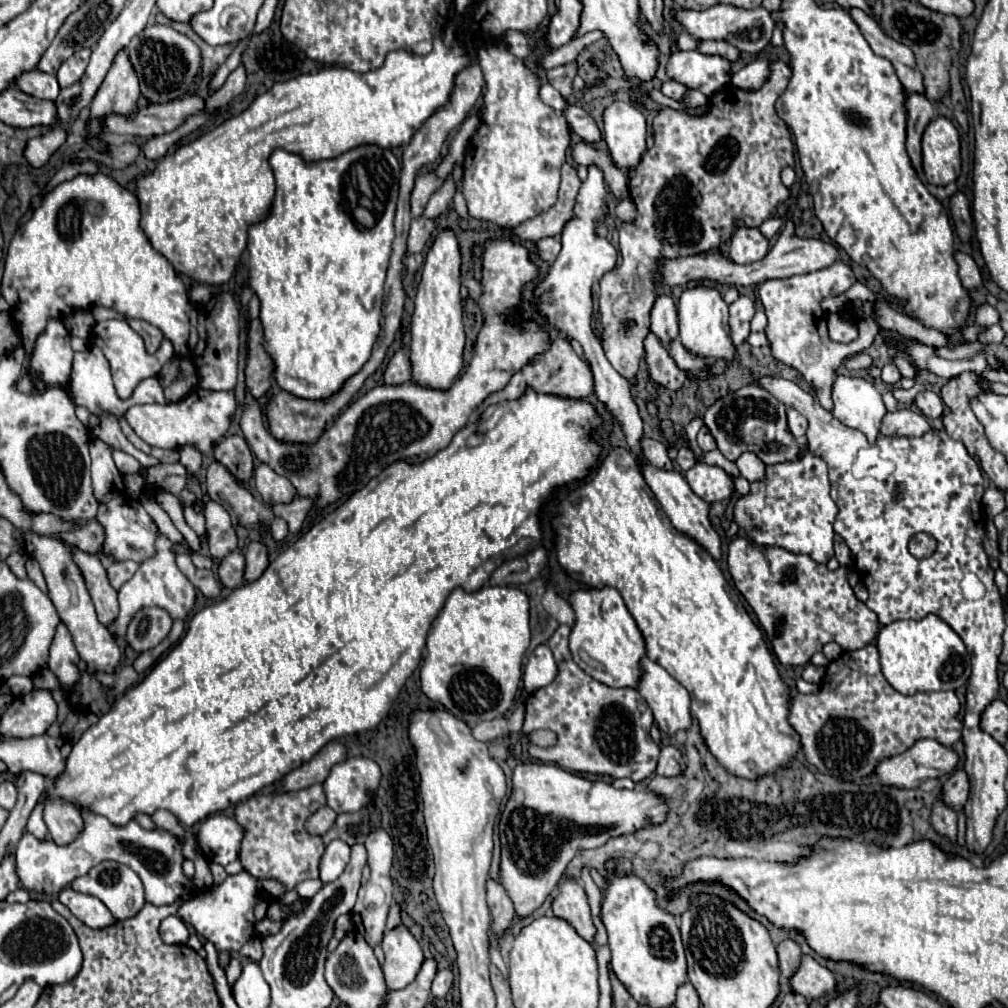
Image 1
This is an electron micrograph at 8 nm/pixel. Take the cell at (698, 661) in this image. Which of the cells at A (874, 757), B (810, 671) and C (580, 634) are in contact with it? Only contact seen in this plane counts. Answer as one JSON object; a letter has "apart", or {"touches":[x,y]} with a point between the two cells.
{"A":{"touches":[792,725]},"B":"apart","C":{"touches":[627,611]}}

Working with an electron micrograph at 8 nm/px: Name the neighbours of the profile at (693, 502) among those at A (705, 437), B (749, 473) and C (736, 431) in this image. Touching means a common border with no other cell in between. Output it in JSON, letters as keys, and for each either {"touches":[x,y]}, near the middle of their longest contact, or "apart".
{"A":"apart","B":"apart","C":"apart"}

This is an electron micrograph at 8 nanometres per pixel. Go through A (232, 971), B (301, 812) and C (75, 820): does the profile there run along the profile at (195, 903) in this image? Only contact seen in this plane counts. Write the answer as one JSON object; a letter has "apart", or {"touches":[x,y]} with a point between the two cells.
{"A":{"touches":[229,960]},"B":{"touches":[251,874]},"C":"apart"}

